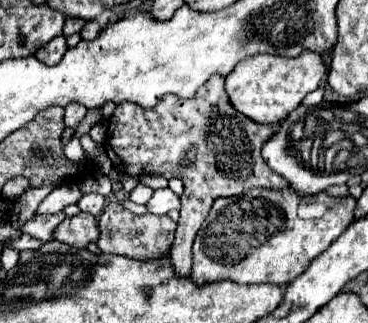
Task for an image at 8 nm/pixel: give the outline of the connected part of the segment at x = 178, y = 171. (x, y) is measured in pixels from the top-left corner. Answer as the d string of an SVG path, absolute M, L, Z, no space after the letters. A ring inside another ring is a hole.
M211 76L193 98L163 96L149 110L137 104L117 106L105 138L105 150L113 166L127 176L161 174L165 178L179 178L185 186L181 218L171 246L171 264L177 276L187 278L191 274L191 246L215 198L239 196L249 188L289 188L289 182L275 174L261 158L263 144L277 130L279 124L265 126L237 114L229 104L223 76Z

